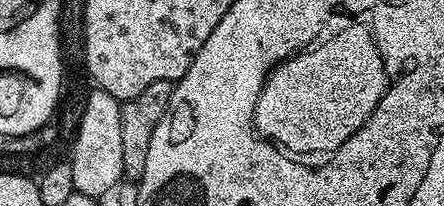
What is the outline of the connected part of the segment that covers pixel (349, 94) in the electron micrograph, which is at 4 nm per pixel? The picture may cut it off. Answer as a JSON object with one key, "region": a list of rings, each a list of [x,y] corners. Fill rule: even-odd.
{"region":[[[366,24],[363,25],[347,25],[337,30],[328,41],[320,40],[314,47],[308,47],[272,68],[255,104],[255,132],[260,137],[266,137],[272,145],[291,155],[330,155],[370,119],[387,91],[389,78],[375,34]]]}

